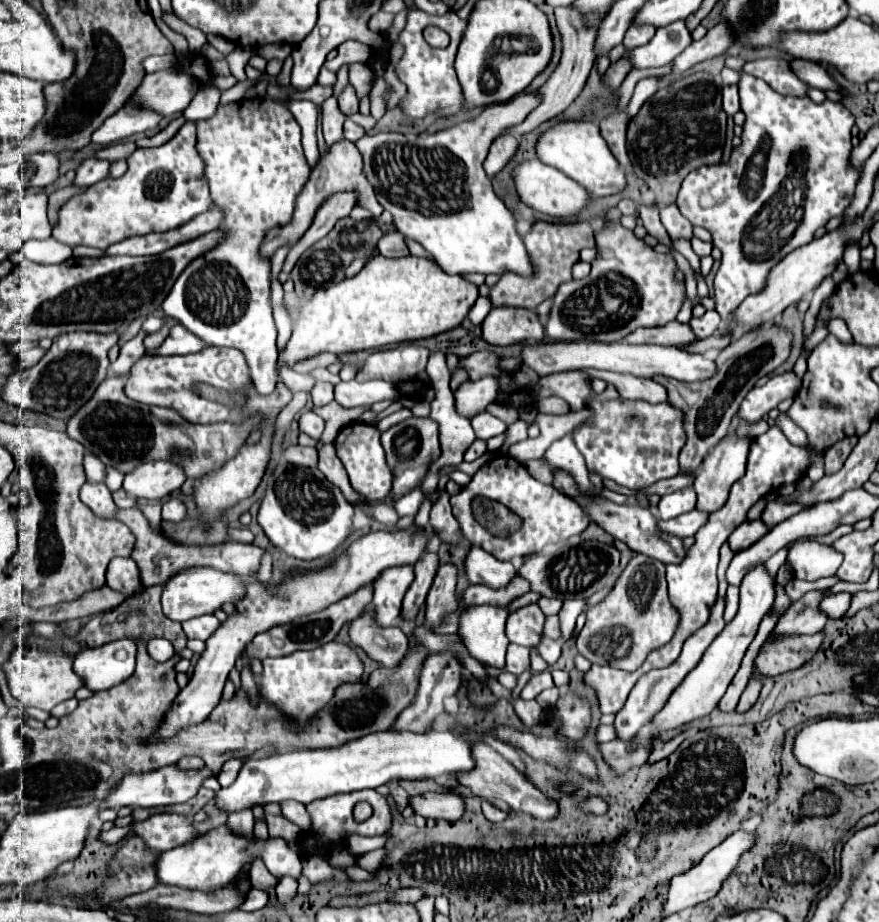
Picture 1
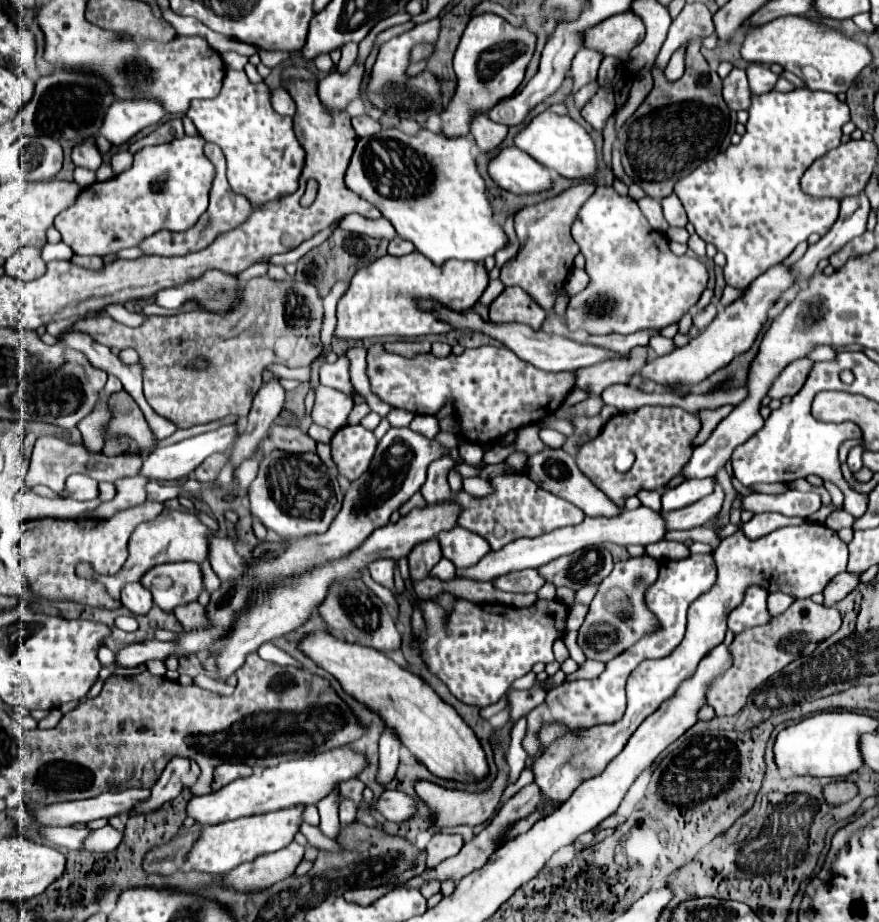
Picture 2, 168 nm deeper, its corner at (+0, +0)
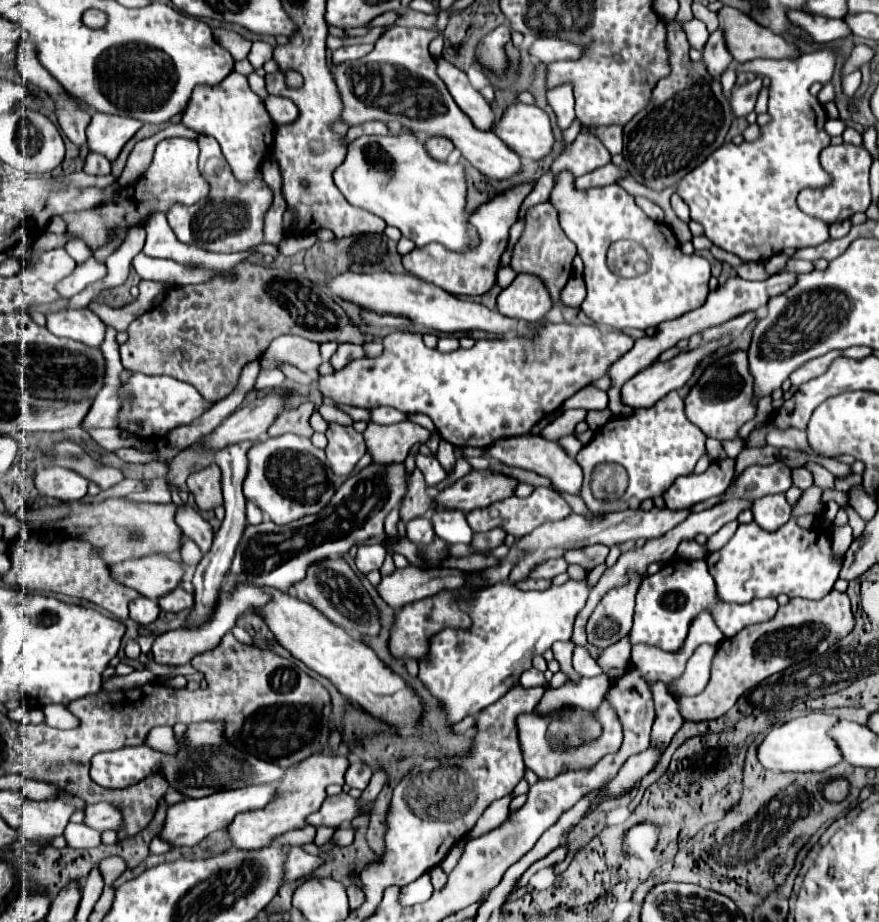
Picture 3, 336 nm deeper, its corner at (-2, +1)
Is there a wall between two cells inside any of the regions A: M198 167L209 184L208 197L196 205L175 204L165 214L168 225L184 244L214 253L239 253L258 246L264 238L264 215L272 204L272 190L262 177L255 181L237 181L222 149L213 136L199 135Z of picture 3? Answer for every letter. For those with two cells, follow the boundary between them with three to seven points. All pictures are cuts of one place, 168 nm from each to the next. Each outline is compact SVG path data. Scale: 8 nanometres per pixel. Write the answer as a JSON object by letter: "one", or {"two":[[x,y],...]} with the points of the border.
{"A":"one"}

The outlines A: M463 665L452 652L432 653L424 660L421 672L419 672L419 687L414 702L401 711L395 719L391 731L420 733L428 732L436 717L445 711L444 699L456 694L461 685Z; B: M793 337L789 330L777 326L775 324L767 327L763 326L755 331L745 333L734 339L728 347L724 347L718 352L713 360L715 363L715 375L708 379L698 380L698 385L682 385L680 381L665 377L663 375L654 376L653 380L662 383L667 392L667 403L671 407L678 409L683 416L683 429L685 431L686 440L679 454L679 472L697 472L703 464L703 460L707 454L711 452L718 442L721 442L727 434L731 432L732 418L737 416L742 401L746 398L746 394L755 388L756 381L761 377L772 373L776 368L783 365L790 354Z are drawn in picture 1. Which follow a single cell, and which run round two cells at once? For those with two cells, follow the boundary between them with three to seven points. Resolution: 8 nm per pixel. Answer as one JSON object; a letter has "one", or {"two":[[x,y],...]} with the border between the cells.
{"A":"one","B":"one"}

